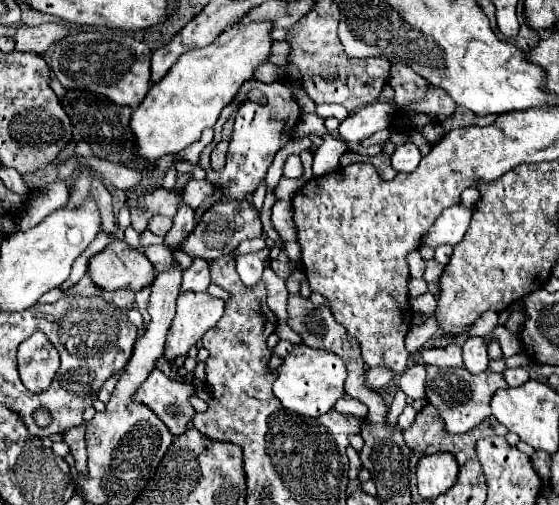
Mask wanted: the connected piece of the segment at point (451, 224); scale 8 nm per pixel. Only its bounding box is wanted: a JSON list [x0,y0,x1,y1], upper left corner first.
[421,204,471,248]

